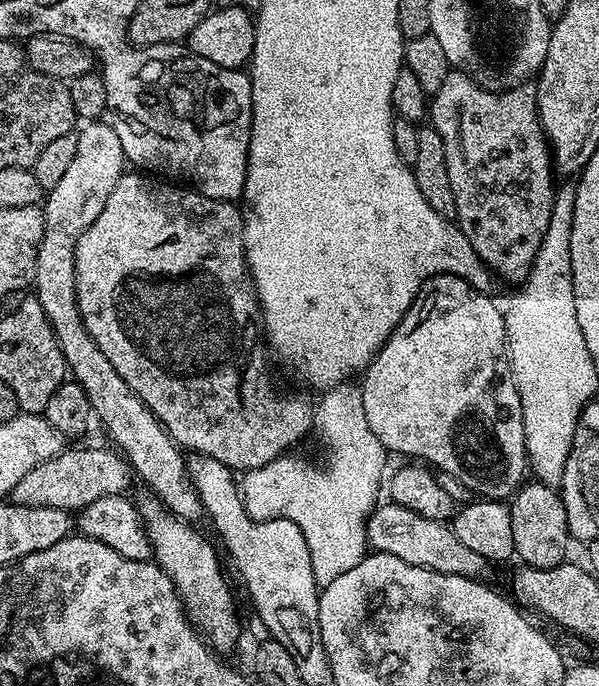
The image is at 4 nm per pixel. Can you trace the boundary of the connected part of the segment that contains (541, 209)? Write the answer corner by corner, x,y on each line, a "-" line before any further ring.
449,71
442,87
431,93
430,126
442,134
442,146
446,146
446,174
450,174
450,190
454,190
455,223
459,224
462,234
470,238
470,246
478,250
478,258
482,258
487,268
501,281
519,285
528,279
534,254
538,254
538,246
542,246
557,190
557,185
552,184
552,149
540,124
535,87
525,82
505,92
491,92
481,88
468,73

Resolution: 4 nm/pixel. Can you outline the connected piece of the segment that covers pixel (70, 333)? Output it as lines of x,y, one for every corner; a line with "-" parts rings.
88,122
79,129
78,151
74,153
74,163
66,170
66,175
58,186
47,189
43,201
44,233
38,246
36,259
36,279
34,299
42,306
46,318
52,324
58,346
64,355
64,363
71,379
81,384
90,398
95,419
101,420
109,436
116,442
115,447
126,457
133,473
148,483
148,490
164,507
179,520
200,522
205,519
203,502
199,500
195,486
188,479
185,453
172,439
160,419
148,409
122,382
122,374
110,366
106,354
98,350
94,338
86,330
78,310
76,297
76,271
74,254
78,238
102,214
106,198
118,186
120,177
126,171
126,161
122,142
111,123

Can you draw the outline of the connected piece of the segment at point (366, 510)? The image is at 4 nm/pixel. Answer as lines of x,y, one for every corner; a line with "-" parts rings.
345,382
327,389
323,393
324,396
320,400
320,408
318,404
318,432
320,428
320,436
324,439
324,444
328,447
328,457
325,458
324,464
311,464
308,460
303,460
297,454
285,454
279,456
274,462
266,462
266,466
258,466
254,470
243,473
242,483
239,485
241,496
243,496
244,508
248,511
248,517
252,520
268,520
268,519
290,519
295,525
302,530
302,535
306,538
306,545
309,546
310,563
313,567
314,578
318,585
323,586
334,582
334,578
338,578
338,574
346,574
346,570
351,570
354,566
358,566
358,562
364,559
369,551
368,546
368,517
372,515
372,511
378,506
378,501
382,496
382,480
380,484
380,471
384,468
384,463
390,459
388,449
382,446
382,442
378,442
378,438
374,434
374,430
370,430
370,421
366,418
366,409
362,406
362,390
359,383

